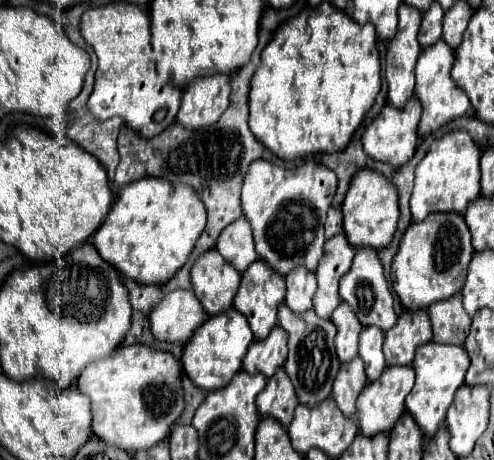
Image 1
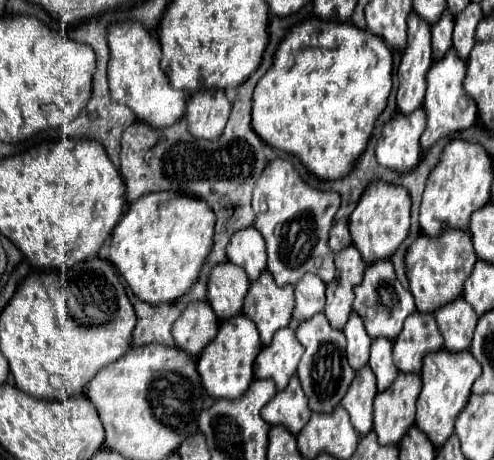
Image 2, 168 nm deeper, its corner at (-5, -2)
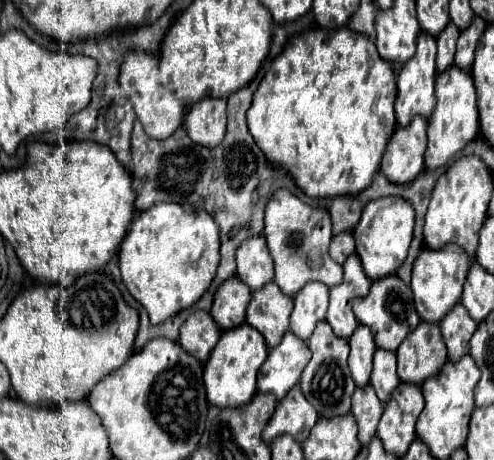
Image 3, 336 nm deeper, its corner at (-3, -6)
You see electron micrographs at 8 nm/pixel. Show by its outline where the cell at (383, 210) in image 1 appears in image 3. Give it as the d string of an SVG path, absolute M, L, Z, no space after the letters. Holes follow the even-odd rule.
M402 197L374 199L366 205L366 211L362 213L352 233L356 239L356 253L362 261L362 267L368 279L378 281L394 275L400 269L410 249L412 231L414 231L414 209L406 199Z

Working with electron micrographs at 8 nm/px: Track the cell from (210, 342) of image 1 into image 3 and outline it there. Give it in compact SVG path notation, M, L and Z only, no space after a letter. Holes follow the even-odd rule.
M244 323L242 327L224 331L218 345L214 347L206 367L204 367L204 383L206 383L206 395L208 401L222 409L238 409L244 403L250 403L250 399L256 395L256 375L260 365L266 361L268 347L258 335L254 327Z

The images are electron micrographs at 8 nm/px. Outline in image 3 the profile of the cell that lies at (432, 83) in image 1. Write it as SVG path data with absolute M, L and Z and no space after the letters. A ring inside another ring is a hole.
M456 65L450 71L444 71L436 77L436 109L428 119L428 149L424 165L428 171L448 163L452 155L462 151L470 141L478 137L478 107L476 107L476 89L474 79L468 71L458 69Z

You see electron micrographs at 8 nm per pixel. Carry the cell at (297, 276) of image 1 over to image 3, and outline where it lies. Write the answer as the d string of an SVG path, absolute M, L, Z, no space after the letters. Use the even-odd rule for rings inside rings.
M308 281L302 291L294 297L292 311L292 333L302 341L308 341L316 323L326 319L328 309L328 287L318 281Z

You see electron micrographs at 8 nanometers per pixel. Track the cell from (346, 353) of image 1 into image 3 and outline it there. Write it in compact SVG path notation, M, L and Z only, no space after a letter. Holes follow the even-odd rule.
M358 325L354 335L350 337L350 357L348 357L350 373L358 387L368 385L374 351L376 351L376 343L372 331L366 325Z

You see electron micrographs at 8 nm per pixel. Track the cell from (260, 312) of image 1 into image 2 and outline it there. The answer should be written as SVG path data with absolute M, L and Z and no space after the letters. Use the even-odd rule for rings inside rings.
M262 271L260 277L250 283L248 295L244 299L244 315L248 315L260 333L264 345L272 341L272 335L288 327L292 321L294 309L294 289L292 285L278 287L268 271Z

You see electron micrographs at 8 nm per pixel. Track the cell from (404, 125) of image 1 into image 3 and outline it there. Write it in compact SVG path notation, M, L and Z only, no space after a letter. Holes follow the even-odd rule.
M414 117L408 127L394 131L380 167L390 183L410 183L424 171L424 151L428 145L426 123L424 117Z

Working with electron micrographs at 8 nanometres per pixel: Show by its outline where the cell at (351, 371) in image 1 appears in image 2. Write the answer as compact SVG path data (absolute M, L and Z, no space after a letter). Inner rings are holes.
M370 367L356 369L356 375L342 399L342 407L350 413L352 425L360 435L366 435L372 429L372 403L376 393L376 377Z

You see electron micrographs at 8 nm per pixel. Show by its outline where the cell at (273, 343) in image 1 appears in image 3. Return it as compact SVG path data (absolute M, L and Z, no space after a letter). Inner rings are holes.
M288 331L282 343L268 353L268 359L260 367L258 393L272 393L280 401L294 385L298 385L308 361L308 345Z

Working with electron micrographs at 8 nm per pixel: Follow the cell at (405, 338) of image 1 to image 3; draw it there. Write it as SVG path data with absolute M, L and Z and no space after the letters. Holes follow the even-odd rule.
M422 321L410 339L396 351L398 375L404 383L422 385L426 379L438 375L442 365L448 361L446 345L438 323Z

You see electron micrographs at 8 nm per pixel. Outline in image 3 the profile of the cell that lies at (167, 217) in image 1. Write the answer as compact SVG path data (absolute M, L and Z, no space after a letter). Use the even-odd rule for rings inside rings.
M158 203L142 213L132 221L128 235L120 245L120 271L122 281L130 295L144 305L150 315L150 323L158 325L164 319L192 307L210 287L216 269L220 263L220 231L216 221L204 209L190 209L186 211L182 205L176 203Z

